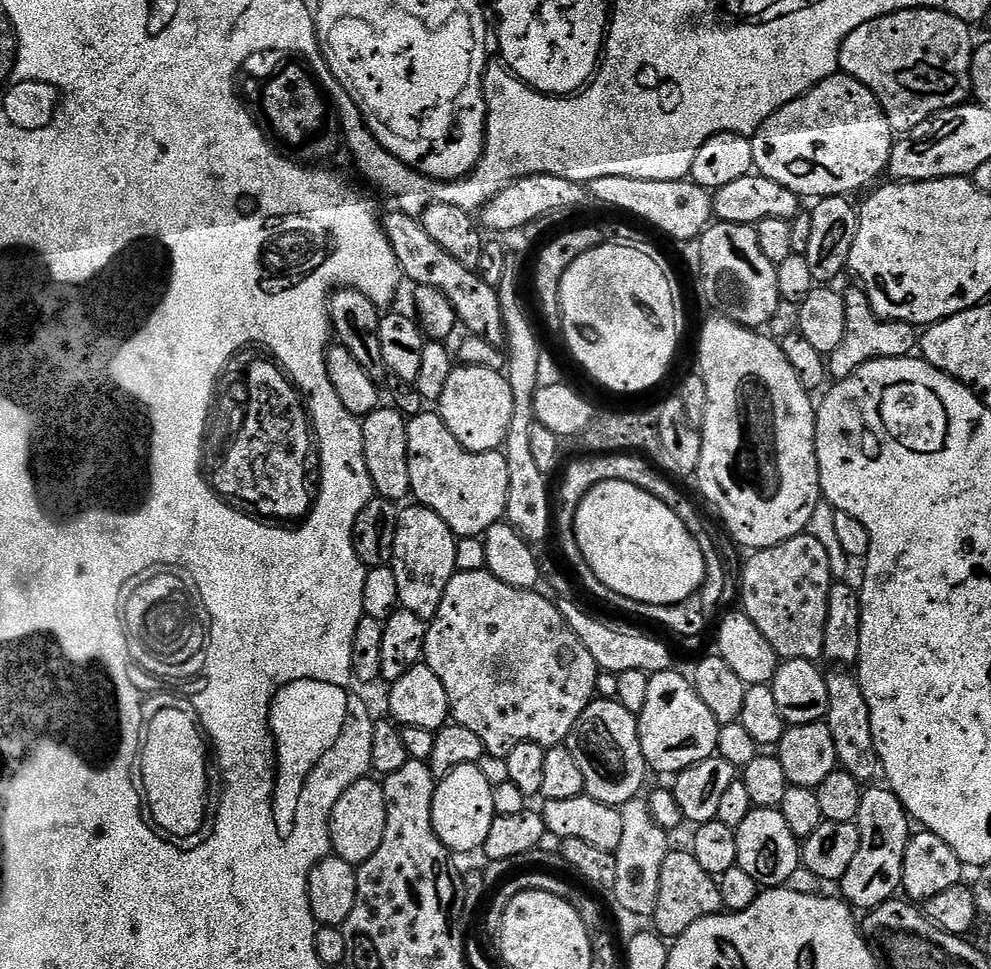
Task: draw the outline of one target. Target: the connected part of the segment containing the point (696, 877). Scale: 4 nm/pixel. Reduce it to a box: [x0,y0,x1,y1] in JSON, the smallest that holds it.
[654,851,724,938]

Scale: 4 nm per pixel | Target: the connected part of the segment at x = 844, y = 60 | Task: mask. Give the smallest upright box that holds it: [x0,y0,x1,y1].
[839,8,974,134]

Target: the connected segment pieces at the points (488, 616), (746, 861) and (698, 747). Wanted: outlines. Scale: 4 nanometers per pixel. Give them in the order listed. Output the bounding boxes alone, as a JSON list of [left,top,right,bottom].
[[423,570,598,757],[735,808,802,889],[638,671,722,774]]

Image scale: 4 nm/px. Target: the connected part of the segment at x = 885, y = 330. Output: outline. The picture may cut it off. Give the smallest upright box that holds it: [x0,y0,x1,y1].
[827,286,917,381]

